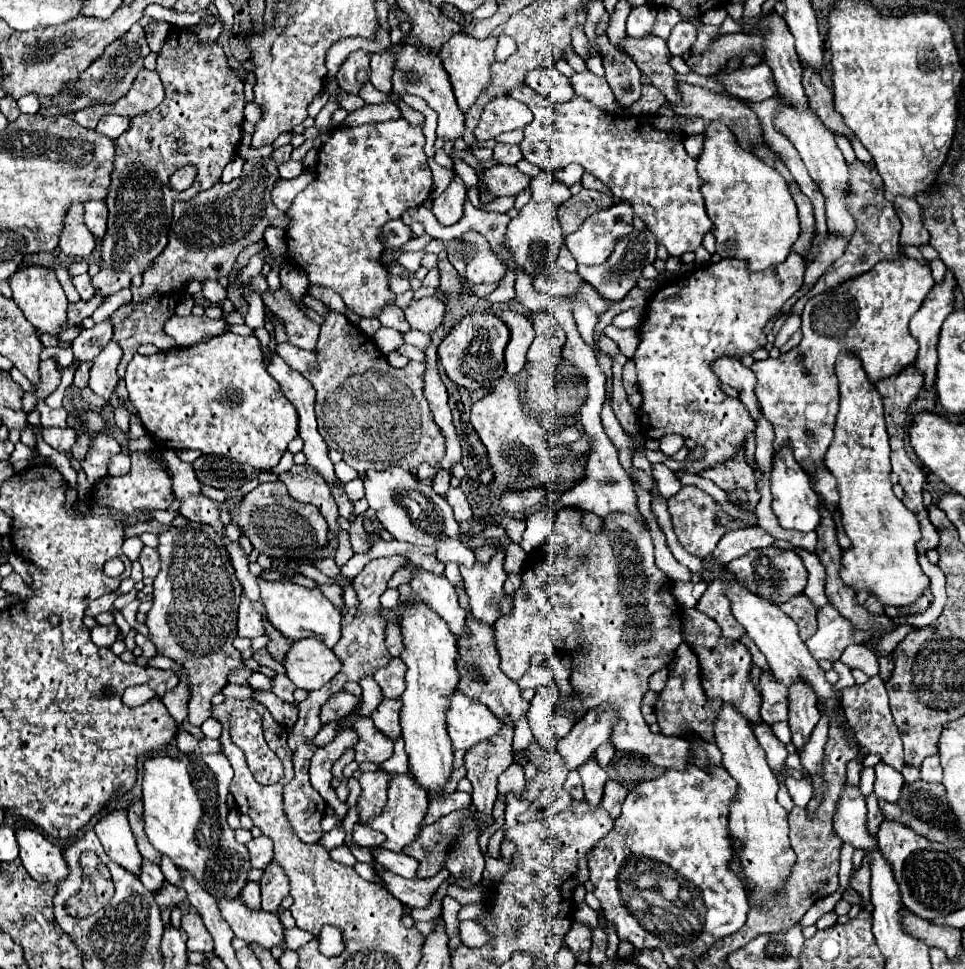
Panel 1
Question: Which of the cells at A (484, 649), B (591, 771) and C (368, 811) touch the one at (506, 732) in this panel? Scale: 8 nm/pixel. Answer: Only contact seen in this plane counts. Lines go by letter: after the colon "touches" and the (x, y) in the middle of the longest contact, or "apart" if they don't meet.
A: touches (508, 720)
B: apart
C: apart

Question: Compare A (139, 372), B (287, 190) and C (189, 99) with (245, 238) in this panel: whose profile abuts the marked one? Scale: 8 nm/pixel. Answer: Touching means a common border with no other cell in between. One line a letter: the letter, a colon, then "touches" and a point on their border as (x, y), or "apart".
A: touches (127, 365)
B: touches (272, 200)
C: touches (171, 219)

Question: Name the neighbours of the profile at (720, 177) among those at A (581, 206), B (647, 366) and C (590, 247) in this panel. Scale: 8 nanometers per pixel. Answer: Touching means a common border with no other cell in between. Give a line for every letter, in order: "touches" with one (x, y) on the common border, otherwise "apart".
A: apart
B: touches (756, 270)
C: apart

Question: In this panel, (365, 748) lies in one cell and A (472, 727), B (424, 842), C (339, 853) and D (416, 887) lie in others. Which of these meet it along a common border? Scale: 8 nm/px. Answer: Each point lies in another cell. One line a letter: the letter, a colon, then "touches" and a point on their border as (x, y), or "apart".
A: apart
B: apart
C: apart
D: apart

